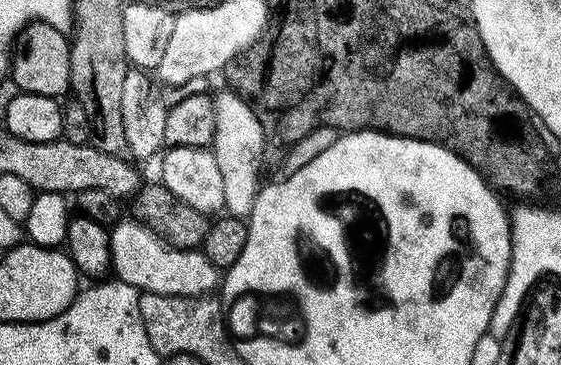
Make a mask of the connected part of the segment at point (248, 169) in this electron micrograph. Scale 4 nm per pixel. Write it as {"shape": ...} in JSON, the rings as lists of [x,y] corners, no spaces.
{"shape":[[[222,88],[219,94],[213,95],[216,108],[216,132],[214,133],[214,145],[212,147],[216,156],[216,164],[220,167],[220,176],[224,180],[225,209],[233,217],[245,219],[254,206],[254,201],[260,189],[258,182],[258,169],[262,166],[262,150],[266,146],[266,137],[260,128],[260,120],[256,120],[256,112],[233,90]]]}

